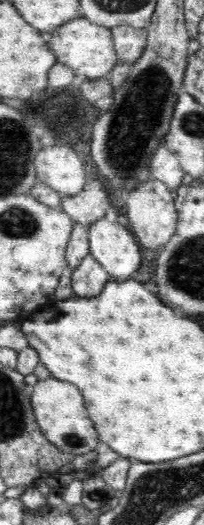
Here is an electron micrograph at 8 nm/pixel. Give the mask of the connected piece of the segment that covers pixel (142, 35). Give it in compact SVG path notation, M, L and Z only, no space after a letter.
M128 25L113 26L110 29L118 60L134 64L144 52L147 41L146 29L137 29Z

